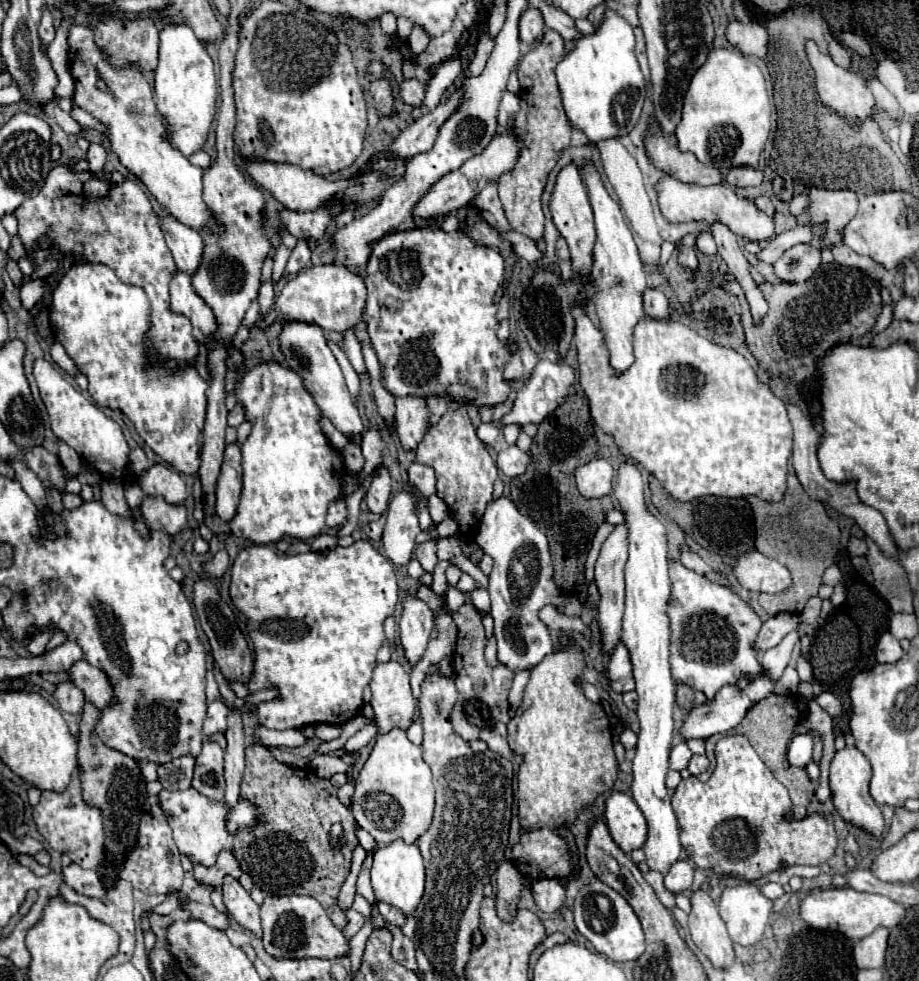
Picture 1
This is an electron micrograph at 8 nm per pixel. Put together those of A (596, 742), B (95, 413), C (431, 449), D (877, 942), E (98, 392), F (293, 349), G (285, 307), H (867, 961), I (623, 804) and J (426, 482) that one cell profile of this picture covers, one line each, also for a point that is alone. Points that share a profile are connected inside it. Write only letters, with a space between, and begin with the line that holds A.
A
B
C
D H
E
F
G
I
J

